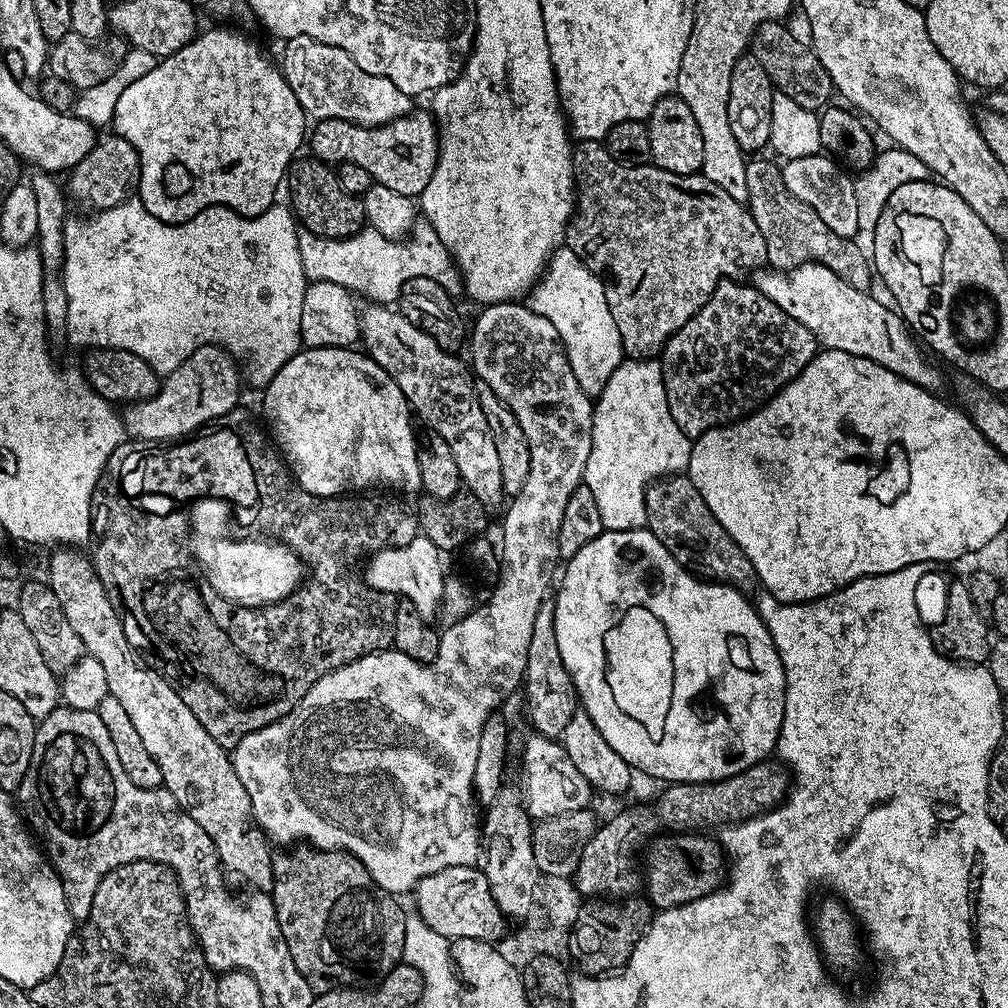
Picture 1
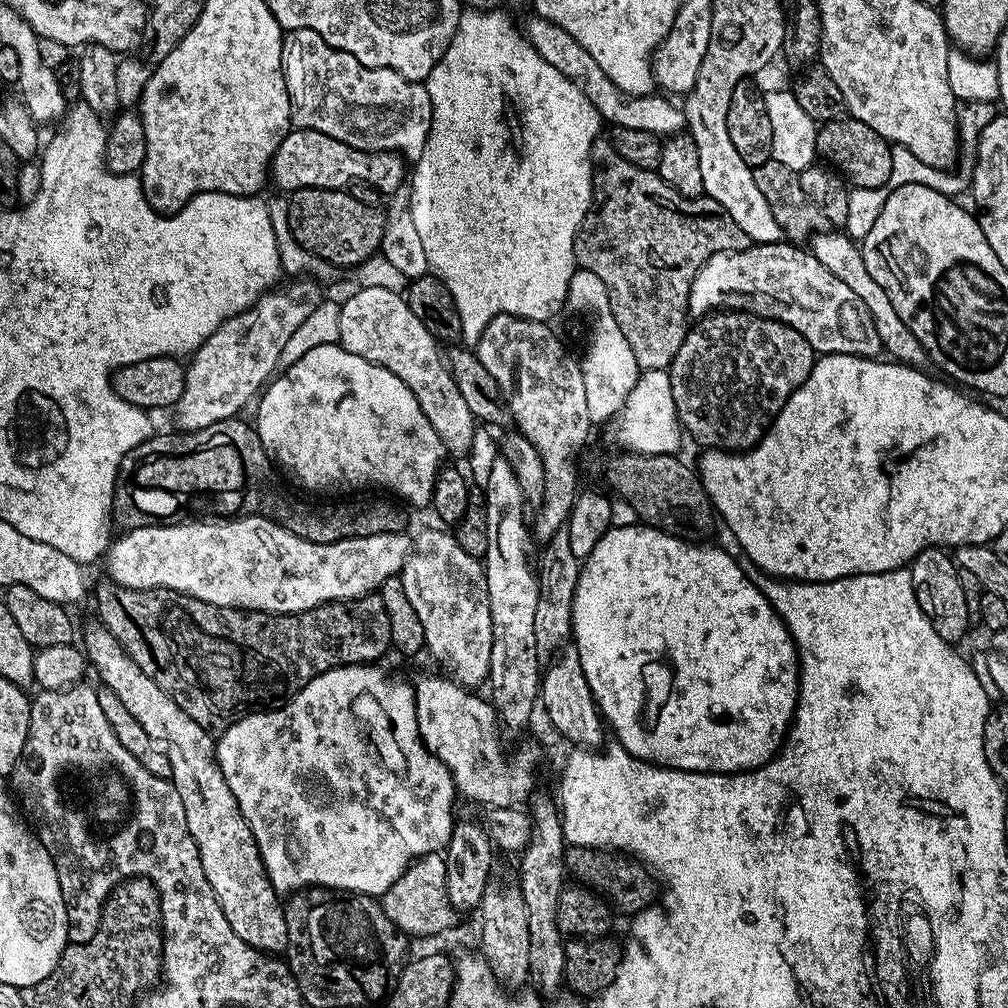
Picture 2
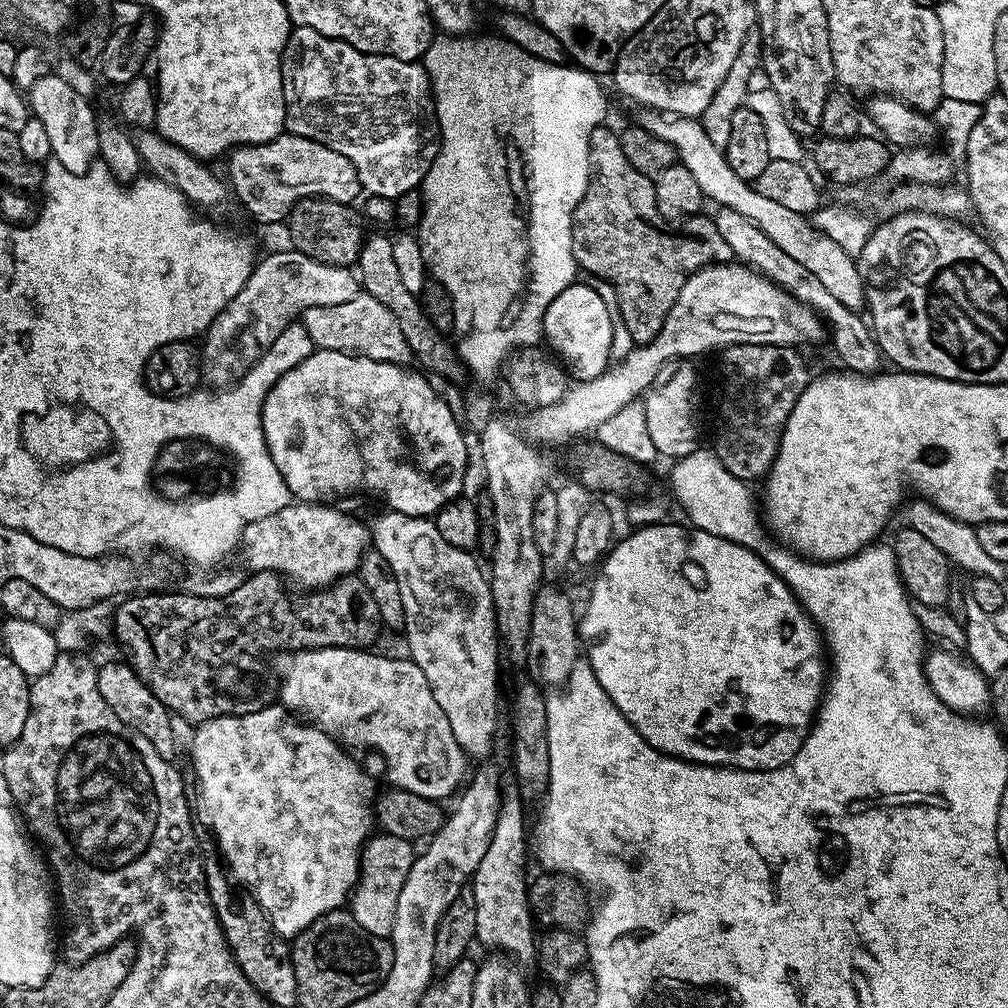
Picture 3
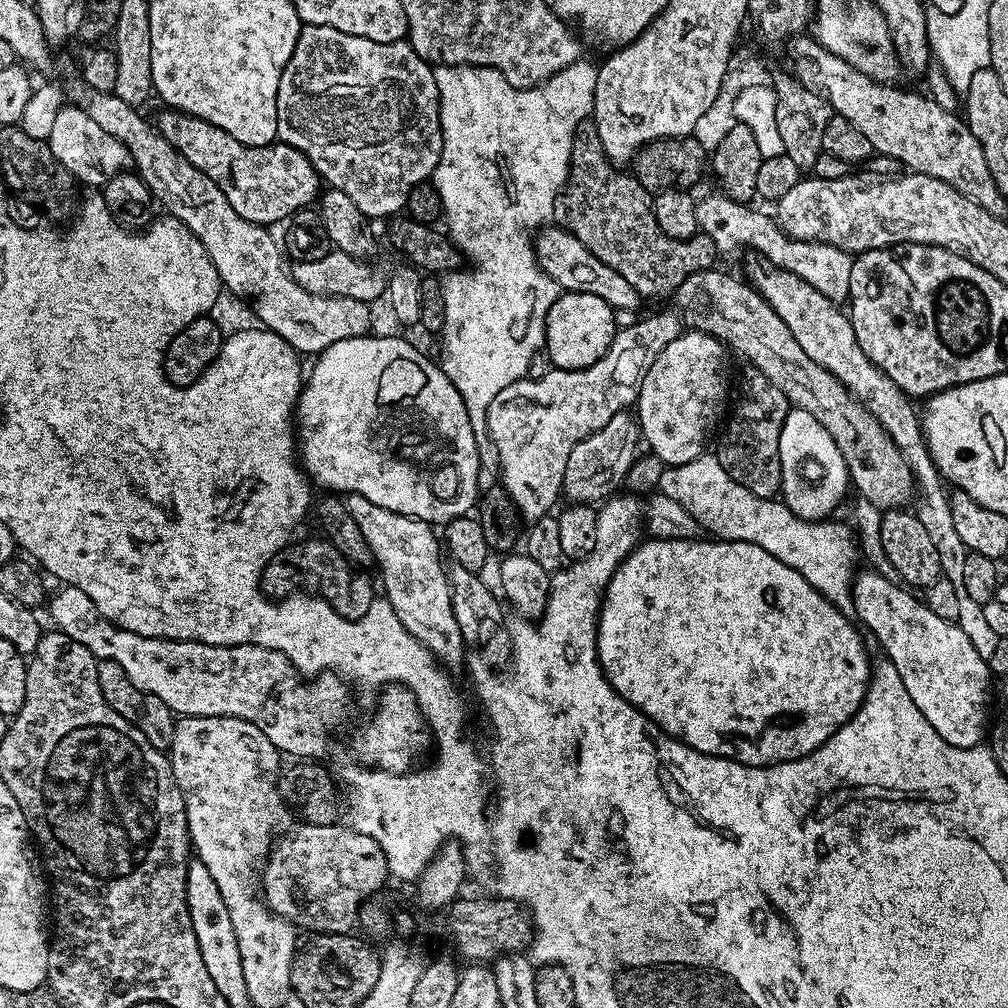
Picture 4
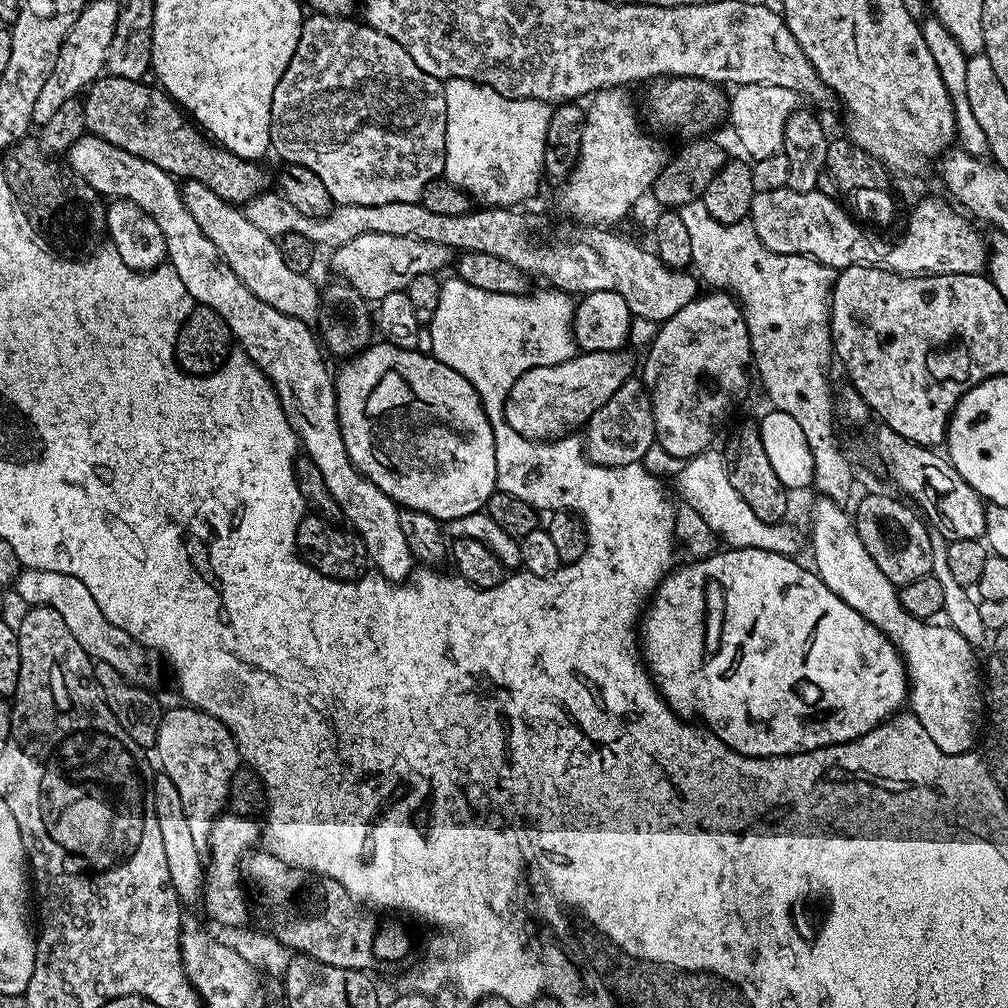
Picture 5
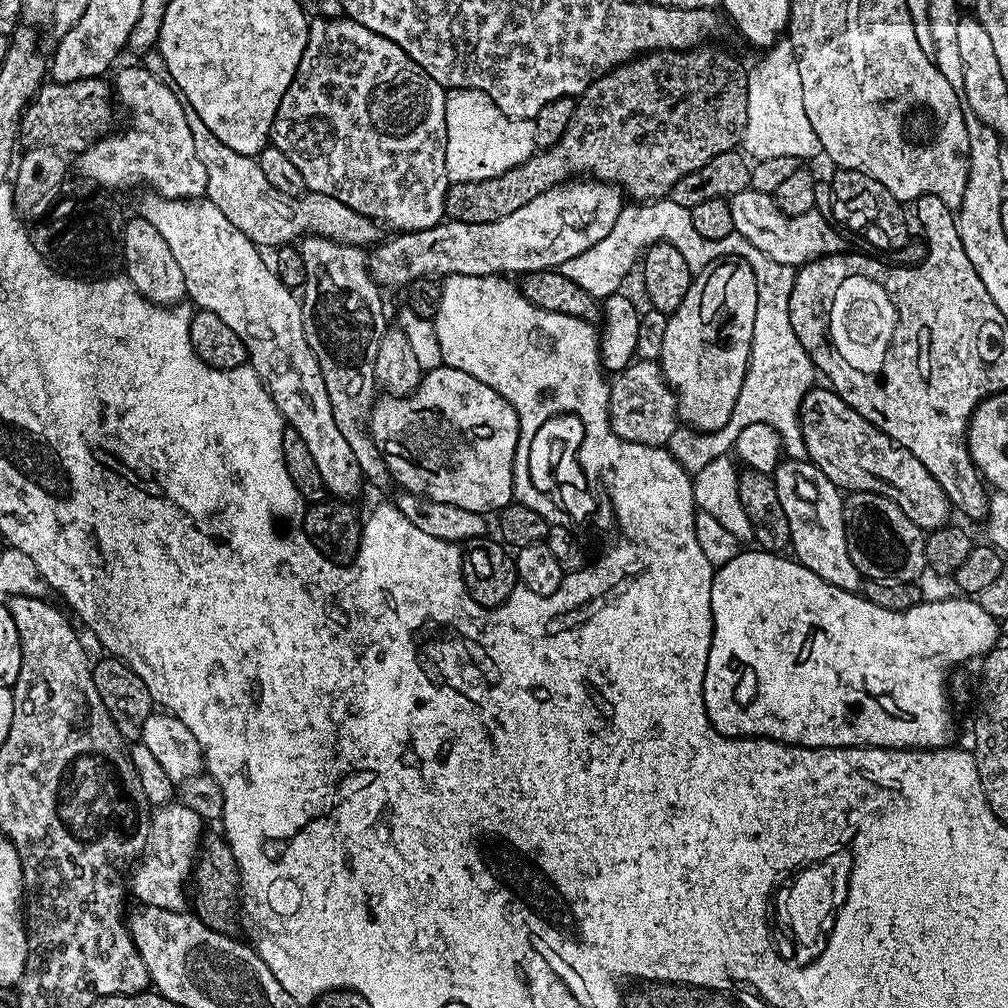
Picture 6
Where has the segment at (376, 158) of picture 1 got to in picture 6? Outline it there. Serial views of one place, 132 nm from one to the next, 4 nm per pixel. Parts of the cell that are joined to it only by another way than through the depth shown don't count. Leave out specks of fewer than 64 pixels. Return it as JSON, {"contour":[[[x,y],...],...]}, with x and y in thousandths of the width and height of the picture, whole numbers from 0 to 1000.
{"contour":[[[90,75],[84,79],[74,79],[64,83],[55,81],[41,83],[36,94],[32,96],[32,100],[24,108],[24,114],[20,116],[20,135],[28,138],[29,144],[44,144],[63,153],[82,151],[87,144],[94,143],[108,130],[107,118],[111,115],[111,103],[113,107],[113,87],[108,80],[107,83],[105,80],[106,78]]]}

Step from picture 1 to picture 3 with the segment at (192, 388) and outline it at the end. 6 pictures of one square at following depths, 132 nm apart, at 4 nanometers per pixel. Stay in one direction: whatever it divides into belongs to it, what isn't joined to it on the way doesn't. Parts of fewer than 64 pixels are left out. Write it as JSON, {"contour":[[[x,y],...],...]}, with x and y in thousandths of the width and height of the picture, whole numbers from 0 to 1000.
{"contour":[[[293,248],[286,250],[270,250],[262,259],[255,261],[246,273],[245,278],[232,292],[232,296],[212,315],[212,319],[201,330],[200,338],[200,373],[210,383],[225,383],[233,381],[238,374],[243,373],[250,362],[280,331],[280,327],[291,320],[306,306],[330,306],[339,300],[347,300],[347,296],[358,293],[358,279],[348,265],[336,266],[330,262],[320,262],[304,252]]]}

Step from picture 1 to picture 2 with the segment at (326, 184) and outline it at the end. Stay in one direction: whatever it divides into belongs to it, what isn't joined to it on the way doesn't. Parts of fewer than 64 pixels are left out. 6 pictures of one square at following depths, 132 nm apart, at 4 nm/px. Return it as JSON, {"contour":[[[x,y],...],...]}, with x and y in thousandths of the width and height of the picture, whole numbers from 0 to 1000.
{"contour":[[[304,186],[297,187],[288,192],[287,197],[287,220],[291,236],[308,252],[332,263],[334,267],[352,267],[359,261],[364,260],[369,254],[377,250],[377,241],[381,231],[382,211],[376,210],[377,206],[372,202],[360,203],[350,196],[344,188]]]}

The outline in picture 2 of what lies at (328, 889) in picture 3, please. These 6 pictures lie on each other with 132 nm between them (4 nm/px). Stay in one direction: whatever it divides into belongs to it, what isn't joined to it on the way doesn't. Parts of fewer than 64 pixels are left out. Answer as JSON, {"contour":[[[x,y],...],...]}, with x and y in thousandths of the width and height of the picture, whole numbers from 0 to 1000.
{"contour":[[[372,658],[340,659],[338,663],[328,663],[319,670],[313,671],[303,683],[291,690],[285,698],[264,706],[253,706],[241,710],[227,722],[217,727],[214,739],[214,758],[228,780],[228,788],[238,801],[238,807],[250,824],[250,830],[258,844],[264,867],[273,879],[275,886],[293,887],[303,881],[336,881],[339,885],[357,885],[360,889],[377,891],[406,857],[428,845],[439,846],[448,830],[448,801],[454,795],[452,778],[448,775],[446,764],[438,757],[432,746],[425,745],[417,732],[413,719],[413,688],[408,678],[381,671],[381,667]]]}

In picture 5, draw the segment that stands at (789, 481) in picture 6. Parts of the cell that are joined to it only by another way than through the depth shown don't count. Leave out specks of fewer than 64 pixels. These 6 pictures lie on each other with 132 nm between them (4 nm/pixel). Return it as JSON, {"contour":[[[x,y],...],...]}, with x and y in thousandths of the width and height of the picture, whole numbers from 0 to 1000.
{"contour":[[[813,495],[817,496],[812,497],[806,504],[807,558],[805,557],[805,559],[808,561],[810,570],[820,583],[827,585],[827,589],[831,589],[831,593],[835,593],[835,597],[839,597],[839,601],[843,601],[843,605],[851,605],[851,609],[855,609],[855,613],[859,613],[868,623],[875,625],[875,629],[879,629],[879,633],[889,642],[889,646],[897,655],[901,669],[904,709],[909,710],[911,716],[915,716],[915,720],[919,724],[919,728],[923,728],[927,740],[931,740],[931,744],[935,744],[938,748],[954,748],[965,745],[969,741],[967,739],[968,729],[971,726],[973,729],[974,715],[978,710],[978,690],[974,686],[974,667],[973,664],[972,667],[968,664],[969,644],[947,624],[938,621],[936,618],[934,618],[935,620],[929,619],[933,617],[912,615],[903,610],[895,601],[890,580],[885,579],[883,573],[879,573],[879,569],[875,569],[875,565],[871,565],[871,562],[867,562],[867,554],[863,554],[863,550],[859,550],[859,542],[855,542],[855,534],[851,534],[851,526],[846,513],[841,511],[832,499],[828,500],[825,497],[828,495]]]}

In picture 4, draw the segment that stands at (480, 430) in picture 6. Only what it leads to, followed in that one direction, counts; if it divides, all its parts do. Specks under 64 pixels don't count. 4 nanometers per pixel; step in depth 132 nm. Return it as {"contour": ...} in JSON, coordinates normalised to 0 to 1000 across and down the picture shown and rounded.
{"contour":[[[352,333],[343,335],[339,339],[331,339],[331,343],[323,343],[323,347],[313,354],[313,362],[310,370],[305,370],[301,378],[298,395],[292,406],[292,433],[296,438],[296,456],[304,469],[305,475],[317,486],[324,486],[329,490],[359,490],[371,498],[371,502],[379,502],[379,506],[391,506],[391,510],[406,512],[430,522],[445,520],[450,514],[465,511],[473,503],[474,493],[478,488],[476,480],[476,447],[470,435],[470,427],[466,423],[466,411],[462,407],[462,399],[458,399],[458,391],[450,387],[450,379],[442,375],[436,360],[425,353],[420,353],[411,342],[397,333]]]}

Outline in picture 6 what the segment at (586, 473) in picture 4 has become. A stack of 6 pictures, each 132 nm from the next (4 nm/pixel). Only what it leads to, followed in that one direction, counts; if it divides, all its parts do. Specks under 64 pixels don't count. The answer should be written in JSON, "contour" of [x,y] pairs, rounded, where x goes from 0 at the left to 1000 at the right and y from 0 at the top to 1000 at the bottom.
{"contour":[[[631,355],[622,365],[610,370],[605,381],[603,418],[609,431],[618,437],[646,444],[662,441],[665,431],[669,431],[673,423],[673,402],[671,390],[659,378],[659,370],[650,356]]]}

